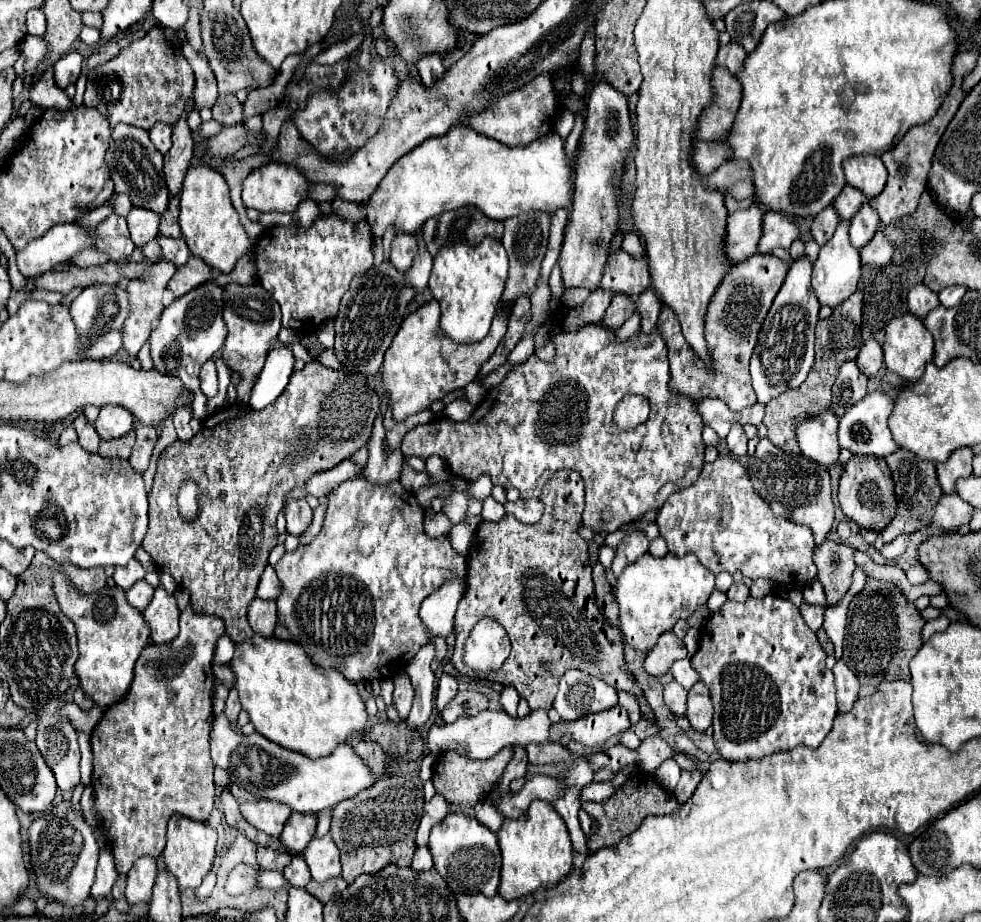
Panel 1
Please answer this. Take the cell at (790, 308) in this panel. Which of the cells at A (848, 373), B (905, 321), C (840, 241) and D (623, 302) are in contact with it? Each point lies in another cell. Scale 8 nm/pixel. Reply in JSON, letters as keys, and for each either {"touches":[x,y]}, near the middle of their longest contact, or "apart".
{"A":"apart","B":"apart","C":{"touches":[812,285]},"D":"apart"}

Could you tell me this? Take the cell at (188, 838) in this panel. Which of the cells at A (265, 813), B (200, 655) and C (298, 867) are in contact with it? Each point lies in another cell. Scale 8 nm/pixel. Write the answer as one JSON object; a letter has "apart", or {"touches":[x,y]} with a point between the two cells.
{"A":"apart","B":{"touches":[168,822]},"C":"apart"}

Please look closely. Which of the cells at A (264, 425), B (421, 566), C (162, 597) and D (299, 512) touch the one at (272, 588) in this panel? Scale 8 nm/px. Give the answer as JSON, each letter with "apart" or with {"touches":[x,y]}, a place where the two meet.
{"A":{"touches":[259,580]},"B":{"touches":[280,581]},"C":"apart","D":"apart"}

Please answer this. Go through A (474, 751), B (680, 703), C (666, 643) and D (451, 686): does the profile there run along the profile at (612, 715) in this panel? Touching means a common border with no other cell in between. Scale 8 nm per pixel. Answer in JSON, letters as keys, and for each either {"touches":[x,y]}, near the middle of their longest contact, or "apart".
{"A":{"touches":[549,733]},"B":"apart","C":"apart","D":"apart"}

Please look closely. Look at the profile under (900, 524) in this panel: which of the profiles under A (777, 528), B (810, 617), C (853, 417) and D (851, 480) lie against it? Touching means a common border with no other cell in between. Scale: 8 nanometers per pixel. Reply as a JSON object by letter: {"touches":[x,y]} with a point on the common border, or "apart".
{"A":"apart","B":"apart","C":{"touches":[891,453]},"D":{"touches":[894,493]}}

